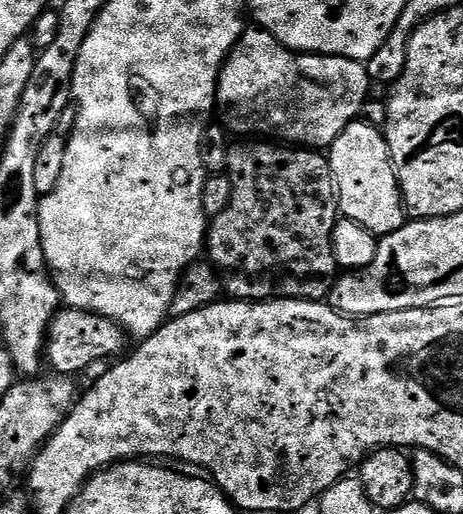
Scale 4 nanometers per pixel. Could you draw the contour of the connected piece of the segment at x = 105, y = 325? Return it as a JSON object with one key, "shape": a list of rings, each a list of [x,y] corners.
{"shape":[[[66,306],[55,312],[54,320],[46,331],[44,360],[49,367],[50,364],[54,367],[51,369],[57,375],[74,376],[85,368],[92,367],[94,360],[109,361],[111,358],[121,357],[127,351],[126,340],[128,341],[126,329],[121,328],[115,320],[110,320],[98,312],[85,312]]]}

